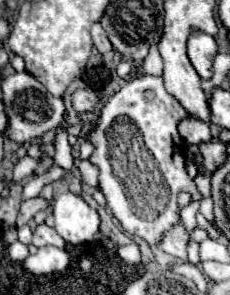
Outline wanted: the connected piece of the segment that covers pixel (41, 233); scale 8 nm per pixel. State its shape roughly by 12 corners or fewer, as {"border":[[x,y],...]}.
{"border":[[38,225],[32,243],[66,249],[66,241],[48,225]]}

